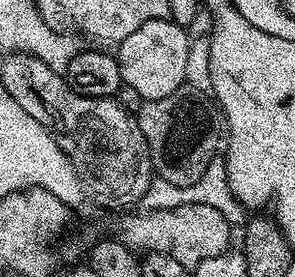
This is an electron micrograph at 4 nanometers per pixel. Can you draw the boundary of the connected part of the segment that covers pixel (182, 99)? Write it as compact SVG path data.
M181 89L170 93L170 97L145 101L138 112L142 137L146 137L146 145L150 149L153 172L178 187L198 181L218 155L216 146L222 143L217 108L204 99L207 98L195 89Z

